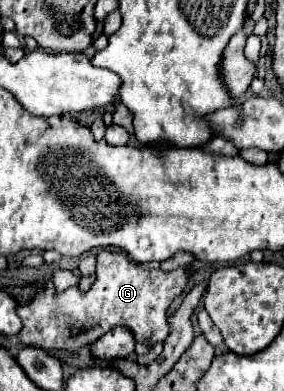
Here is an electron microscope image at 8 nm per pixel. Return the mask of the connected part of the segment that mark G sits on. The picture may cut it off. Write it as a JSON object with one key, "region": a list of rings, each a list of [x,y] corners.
{"region":[[[102,250],[98,254],[98,274],[96,282],[92,284],[90,290],[82,292],[79,288],[66,288],[64,292],[56,292],[52,280],[46,280],[46,284],[34,294],[32,302],[26,306],[18,306],[16,312],[22,318],[22,332],[18,338],[26,346],[36,346],[36,348],[56,348],[56,350],[80,350],[82,346],[88,346],[96,342],[102,334],[106,334],[114,326],[126,326],[132,330],[136,342],[144,344],[146,342],[146,332],[168,332],[168,308],[182,294],[186,288],[188,276],[190,276],[192,266],[186,268],[176,268],[172,272],[164,272],[160,268],[154,270],[144,270],[138,264],[134,264],[124,252],[112,252],[112,250]]]}

